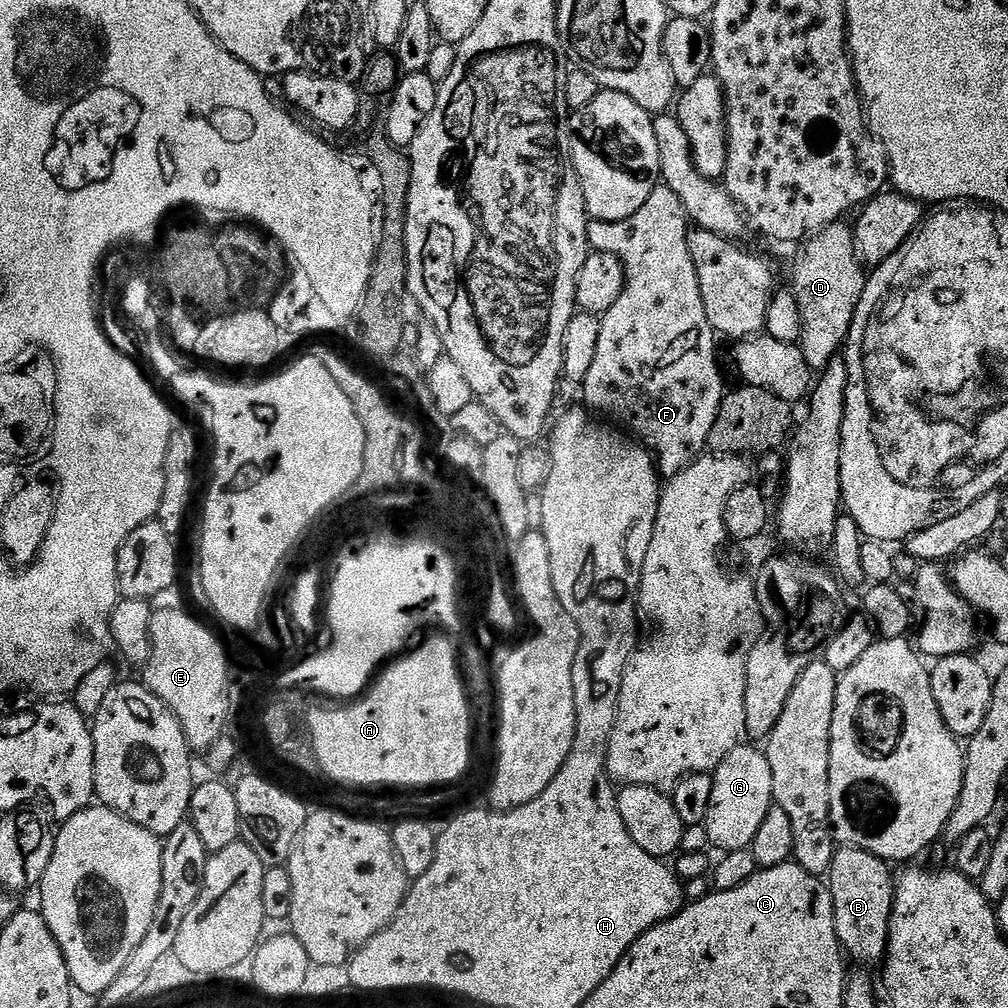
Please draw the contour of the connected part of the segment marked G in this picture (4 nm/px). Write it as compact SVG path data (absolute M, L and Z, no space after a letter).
M741 743L740 747L730 750L726 758L711 773L714 782L714 794L710 794L710 810L706 814L703 826L708 835L709 845L720 848L721 853L751 849L754 834L762 827L766 814L774 807L772 791L774 778L770 762L763 751L760 752L751 743Z

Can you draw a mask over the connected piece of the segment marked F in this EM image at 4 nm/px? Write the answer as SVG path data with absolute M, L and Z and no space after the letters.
M657 186L650 198L646 198L646 206L642 206L638 214L630 214L630 218L618 222L589 219L588 222L589 249L617 256L624 267L624 289L618 294L618 302L600 317L598 348L582 385L584 400L593 413L613 416L618 423L625 424L654 457L659 475L664 478L685 472L705 455L710 430L726 395L724 380L716 365L718 336L706 318L698 270L694 270L694 258L690 258L689 231L686 210L682 202L678 202L678 194L667 186Z

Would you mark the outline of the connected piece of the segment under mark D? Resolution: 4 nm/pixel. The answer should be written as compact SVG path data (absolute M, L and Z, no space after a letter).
M844 222L831 224L821 232L812 233L799 248L800 253L792 264L790 285L800 311L798 343L808 367L823 370L843 349L850 334L858 302L864 293L866 268L856 255L856 233L849 225L847 228Z

